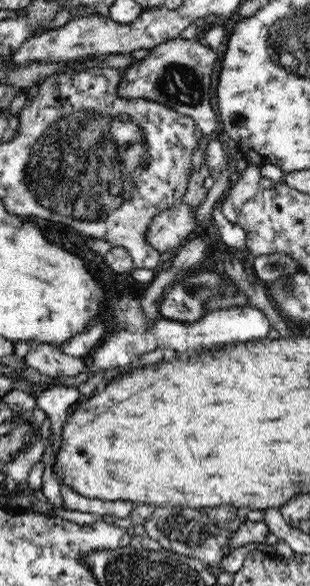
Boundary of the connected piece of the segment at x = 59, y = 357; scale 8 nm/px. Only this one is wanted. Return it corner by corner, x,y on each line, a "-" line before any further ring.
53,346
34,347
28,351
25,363
52,378
75,376
86,369
86,362
82,358
65,355

